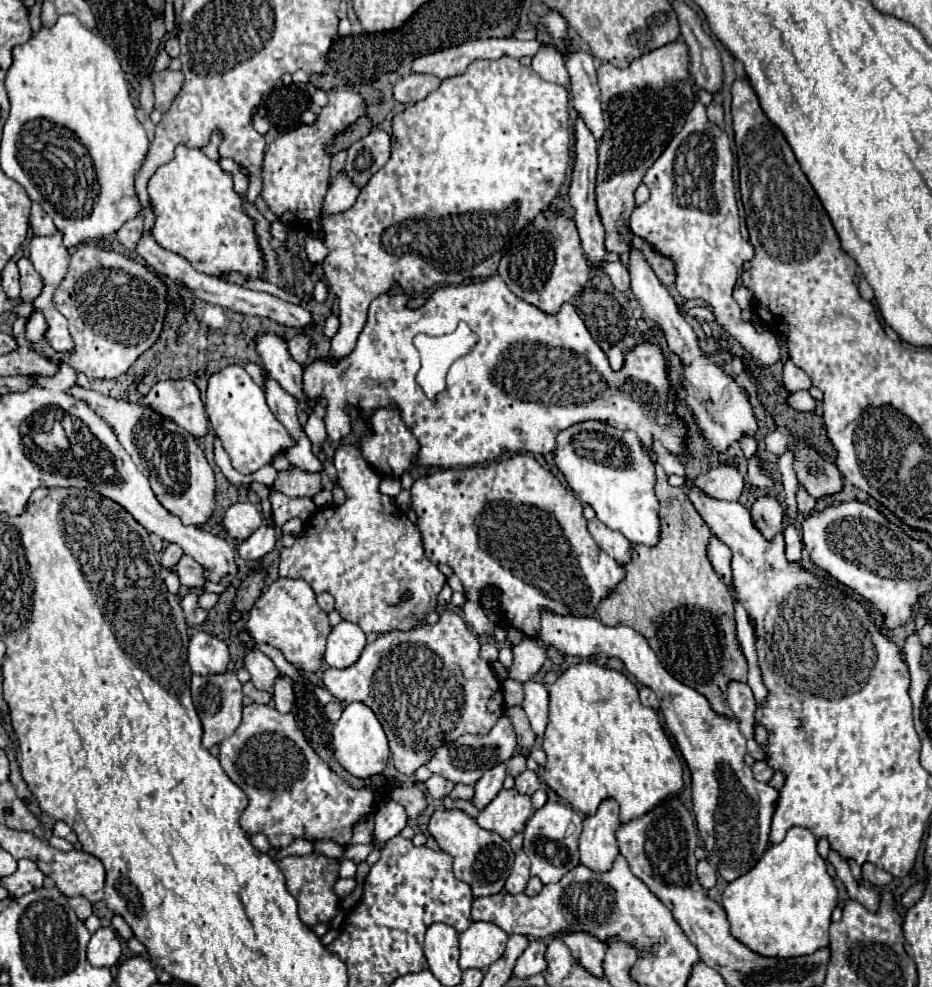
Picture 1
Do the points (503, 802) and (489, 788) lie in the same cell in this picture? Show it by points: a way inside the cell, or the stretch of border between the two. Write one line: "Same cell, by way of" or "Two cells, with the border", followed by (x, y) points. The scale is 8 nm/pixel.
Two cells, with the border (480, 811), (504, 789)

